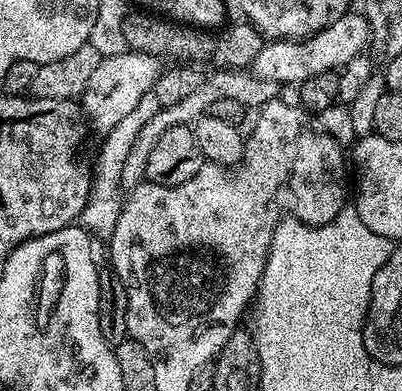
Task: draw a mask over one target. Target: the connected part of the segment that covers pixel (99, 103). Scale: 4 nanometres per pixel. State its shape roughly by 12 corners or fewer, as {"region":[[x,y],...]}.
{"region":[[101,56],[82,108],[97,134],[153,92],[161,58]]}

